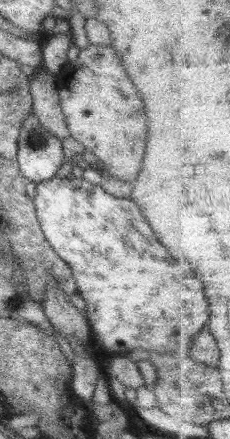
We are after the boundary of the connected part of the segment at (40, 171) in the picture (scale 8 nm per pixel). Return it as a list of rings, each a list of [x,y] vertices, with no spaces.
[[[34,110],[21,123],[18,132],[17,163],[24,178],[33,183],[50,180],[64,164],[61,140],[42,128],[34,117]]]

